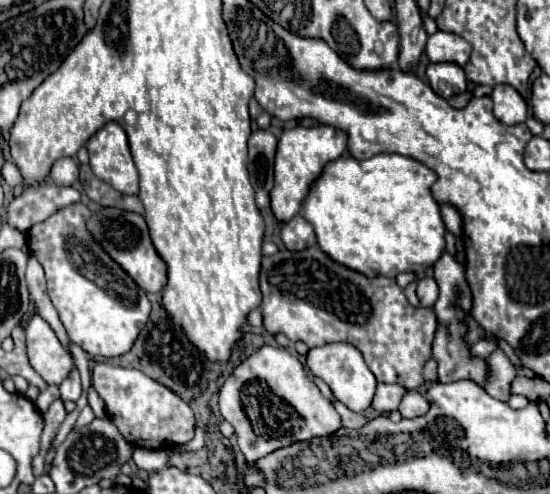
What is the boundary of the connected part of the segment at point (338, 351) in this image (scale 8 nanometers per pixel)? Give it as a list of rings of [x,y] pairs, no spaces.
[[[335,342],[335,344],[325,344],[325,346],[319,346],[319,348],[311,348],[307,352],[307,366],[315,376],[323,378],[325,384],[331,388],[333,396],[339,402],[343,402],[347,408],[351,408],[353,412],[363,412],[371,406],[377,382],[375,382],[373,372],[367,368],[361,352],[355,346]]]

